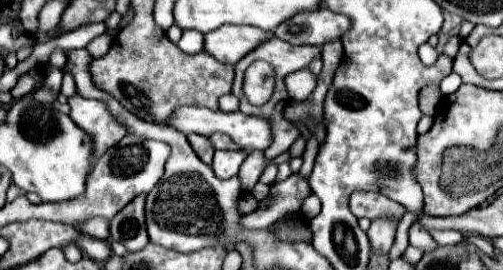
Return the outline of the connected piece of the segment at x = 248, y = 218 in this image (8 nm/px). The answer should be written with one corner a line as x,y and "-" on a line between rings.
292,174
282,182
274,182
270,186
270,194
266,196
266,206
258,208
252,214
242,216
244,228
268,228
274,220
284,218
286,214
296,214
302,208
304,198
312,194
308,180
302,174

